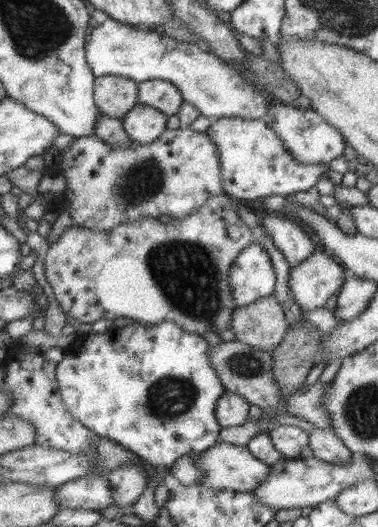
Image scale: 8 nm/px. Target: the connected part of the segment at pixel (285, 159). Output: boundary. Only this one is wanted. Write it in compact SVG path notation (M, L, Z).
M218 117L211 119L206 134L212 138L218 150L222 166L222 188L232 199L255 200L270 195L292 195L297 191L308 191L327 173L329 164L302 163L294 160L292 152L286 150L282 138L260 119L240 117Z

